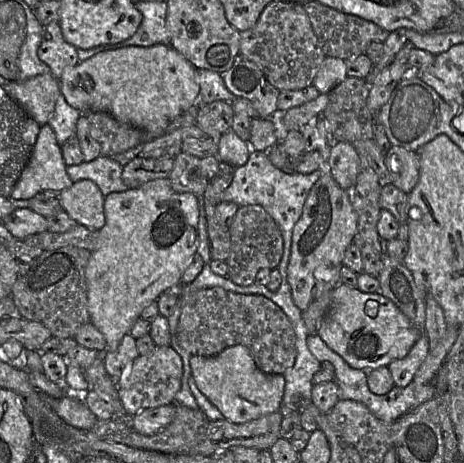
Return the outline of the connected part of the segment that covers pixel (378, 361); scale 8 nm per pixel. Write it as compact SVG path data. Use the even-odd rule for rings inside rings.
M339 283L331 292L331 304L317 335L352 368L365 372L387 366L407 356L421 336L409 318L380 293L364 293Z

